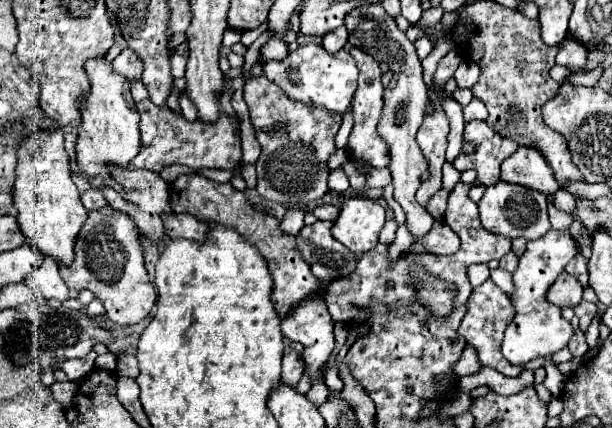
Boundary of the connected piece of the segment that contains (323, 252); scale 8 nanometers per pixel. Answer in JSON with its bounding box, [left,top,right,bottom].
[296,221,358,283]

